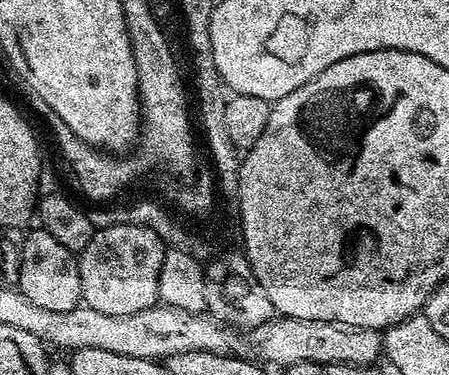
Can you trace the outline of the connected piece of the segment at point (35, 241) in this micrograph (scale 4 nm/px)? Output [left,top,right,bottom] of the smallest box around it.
[18,229,82,313]

